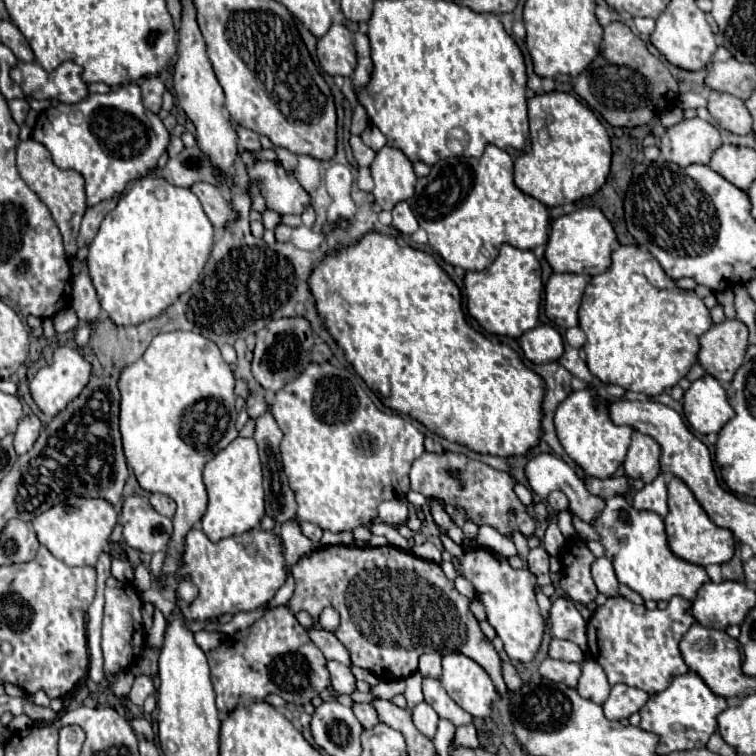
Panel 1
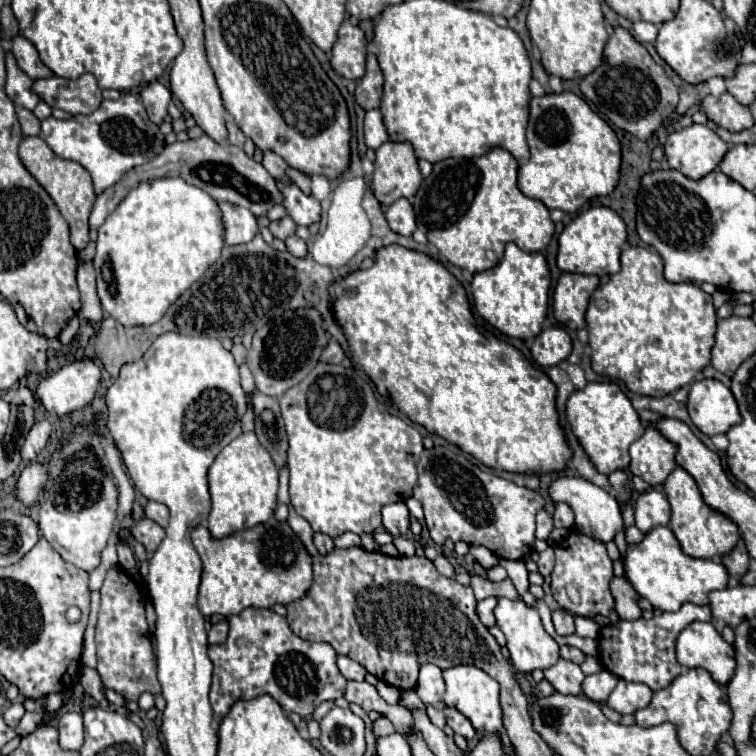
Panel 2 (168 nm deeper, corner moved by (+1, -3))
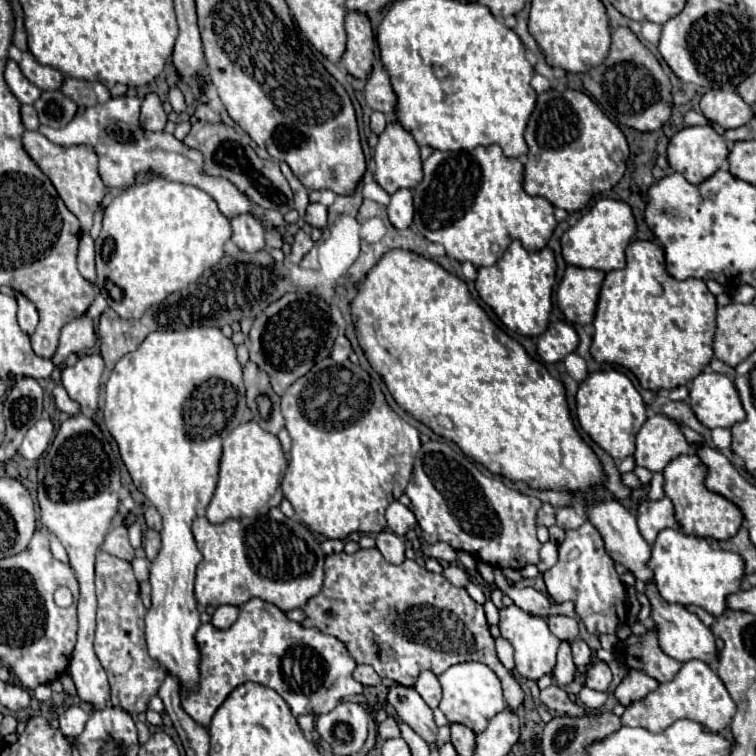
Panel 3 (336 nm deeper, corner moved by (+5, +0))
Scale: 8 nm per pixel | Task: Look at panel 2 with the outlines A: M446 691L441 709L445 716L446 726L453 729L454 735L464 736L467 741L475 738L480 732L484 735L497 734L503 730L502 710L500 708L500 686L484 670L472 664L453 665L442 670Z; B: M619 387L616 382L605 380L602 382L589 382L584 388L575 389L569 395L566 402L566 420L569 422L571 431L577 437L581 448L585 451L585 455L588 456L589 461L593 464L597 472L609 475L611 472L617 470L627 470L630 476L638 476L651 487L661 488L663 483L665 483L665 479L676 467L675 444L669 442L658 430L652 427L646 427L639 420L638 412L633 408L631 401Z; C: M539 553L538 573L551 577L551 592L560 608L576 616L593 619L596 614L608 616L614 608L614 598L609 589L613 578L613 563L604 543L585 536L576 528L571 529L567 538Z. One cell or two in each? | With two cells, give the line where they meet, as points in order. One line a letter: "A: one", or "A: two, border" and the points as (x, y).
A: two, border (443, 705), (455, 707), (469, 720), (477, 731)
B: two, border (645, 426), (642, 433), (627, 450), (629, 455), (627, 469)
C: two, border (553, 546), (554, 564), (550, 575)

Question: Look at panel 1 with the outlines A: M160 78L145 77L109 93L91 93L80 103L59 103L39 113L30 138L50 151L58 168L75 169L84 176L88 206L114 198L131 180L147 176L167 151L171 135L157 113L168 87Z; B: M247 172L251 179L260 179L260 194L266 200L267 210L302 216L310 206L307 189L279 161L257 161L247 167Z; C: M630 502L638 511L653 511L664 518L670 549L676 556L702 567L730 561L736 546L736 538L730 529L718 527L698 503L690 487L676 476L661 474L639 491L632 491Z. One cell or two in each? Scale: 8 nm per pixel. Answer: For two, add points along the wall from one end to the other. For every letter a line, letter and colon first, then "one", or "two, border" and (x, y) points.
A: two, border (138, 83), (142, 103), (156, 114)
B: one
C: two, border (668, 479), (666, 482), (668, 509), (665, 517)

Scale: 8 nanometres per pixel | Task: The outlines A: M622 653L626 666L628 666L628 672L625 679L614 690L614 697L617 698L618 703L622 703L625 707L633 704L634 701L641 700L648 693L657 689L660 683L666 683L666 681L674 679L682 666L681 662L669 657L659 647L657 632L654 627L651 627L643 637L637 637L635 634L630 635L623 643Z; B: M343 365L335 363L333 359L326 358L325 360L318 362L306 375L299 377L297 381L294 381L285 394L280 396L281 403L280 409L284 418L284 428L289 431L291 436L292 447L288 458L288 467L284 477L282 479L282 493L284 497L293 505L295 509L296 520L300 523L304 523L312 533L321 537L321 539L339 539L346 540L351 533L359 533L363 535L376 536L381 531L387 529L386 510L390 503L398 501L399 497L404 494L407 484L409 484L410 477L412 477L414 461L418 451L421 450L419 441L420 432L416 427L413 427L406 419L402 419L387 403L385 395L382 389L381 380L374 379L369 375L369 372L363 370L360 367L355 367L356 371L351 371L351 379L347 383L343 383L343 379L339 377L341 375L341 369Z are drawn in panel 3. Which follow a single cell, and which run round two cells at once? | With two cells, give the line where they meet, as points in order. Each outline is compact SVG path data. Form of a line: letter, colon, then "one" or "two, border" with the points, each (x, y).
A: two, border (628, 668), (641, 668), (659, 683)
B: one

